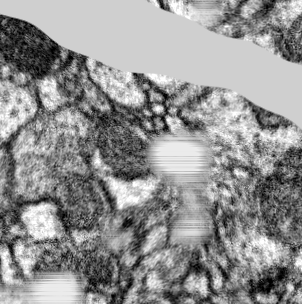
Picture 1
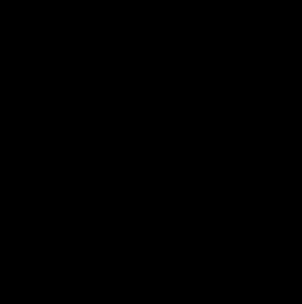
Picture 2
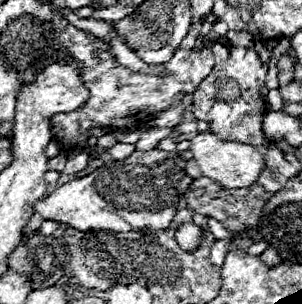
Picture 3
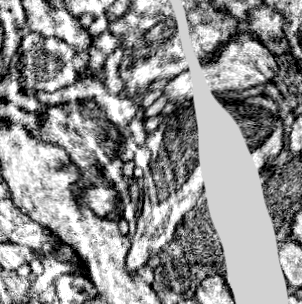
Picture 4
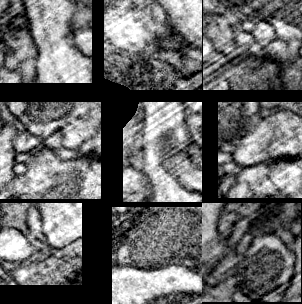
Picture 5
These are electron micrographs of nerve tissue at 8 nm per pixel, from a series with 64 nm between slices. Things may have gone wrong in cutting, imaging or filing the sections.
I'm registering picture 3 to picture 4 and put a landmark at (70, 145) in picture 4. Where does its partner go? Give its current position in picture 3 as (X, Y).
(100, 99)

